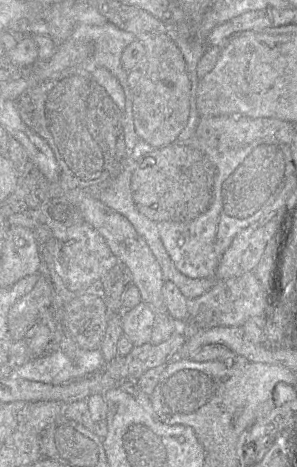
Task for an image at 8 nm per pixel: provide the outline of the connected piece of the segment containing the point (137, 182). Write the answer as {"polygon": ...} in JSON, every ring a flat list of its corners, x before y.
{"polygon":[[180,142,154,149,134,164,131,192,140,213,156,223,187,223,203,214,213,199,216,170,199,149]]}

